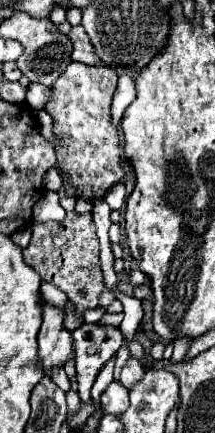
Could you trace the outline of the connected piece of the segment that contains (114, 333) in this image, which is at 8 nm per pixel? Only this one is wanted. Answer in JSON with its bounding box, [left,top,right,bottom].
[73,324,123,402]

